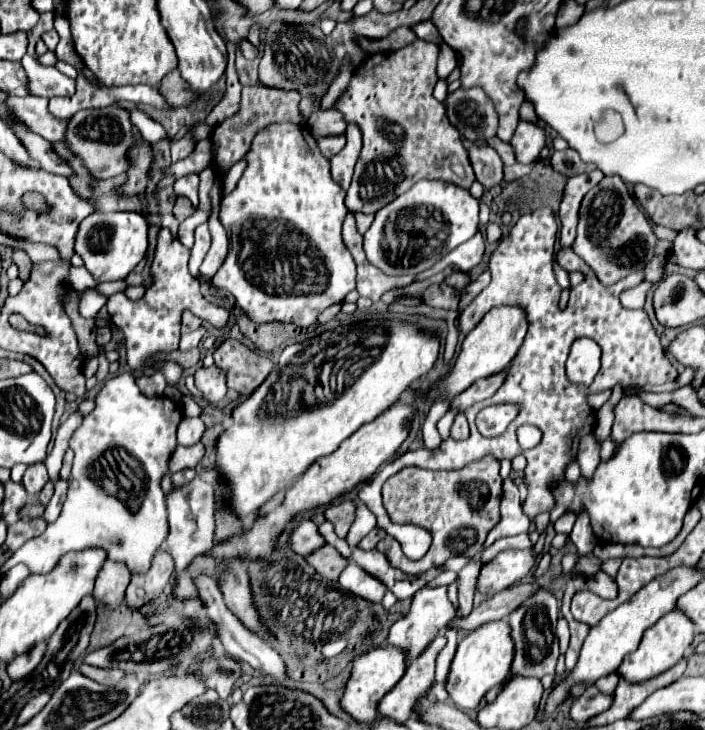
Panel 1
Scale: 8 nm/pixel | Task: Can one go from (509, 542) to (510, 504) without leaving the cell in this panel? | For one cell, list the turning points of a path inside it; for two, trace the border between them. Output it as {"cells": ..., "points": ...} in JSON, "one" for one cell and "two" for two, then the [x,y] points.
{"cells":"two","points":[[484,549],[490,547],[490,545],[493,545],[498,539],[528,533]]}

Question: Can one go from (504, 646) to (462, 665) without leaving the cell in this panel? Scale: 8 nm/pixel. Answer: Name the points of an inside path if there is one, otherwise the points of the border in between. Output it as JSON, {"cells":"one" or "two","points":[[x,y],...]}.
{"cells":"one","points":[[493,651]]}

